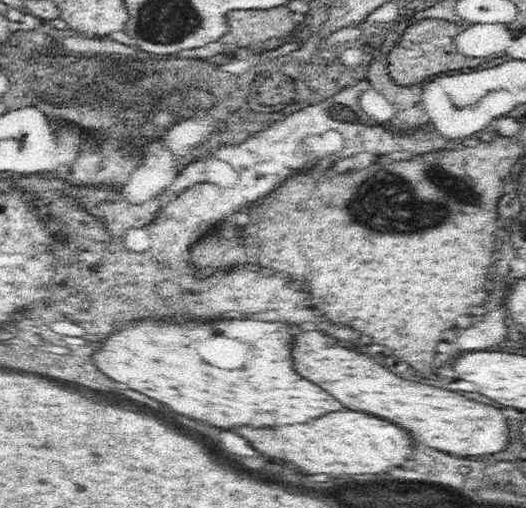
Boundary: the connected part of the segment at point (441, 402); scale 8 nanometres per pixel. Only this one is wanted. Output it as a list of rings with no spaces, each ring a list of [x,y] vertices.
[[[301,331],[292,342],[291,356],[295,372],[327,390],[353,412],[367,412],[387,418],[411,430],[419,442],[455,456],[495,454],[507,446],[509,432],[505,416],[493,406],[463,398],[459,392],[447,392],[435,386],[401,380],[365,354],[335,346],[331,336],[325,336],[325,332]]]

